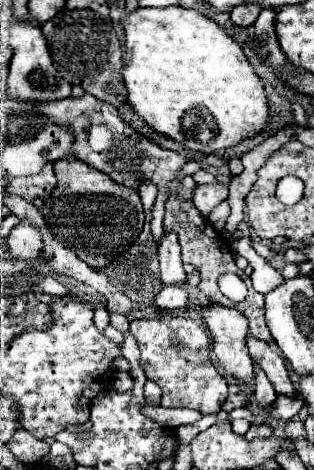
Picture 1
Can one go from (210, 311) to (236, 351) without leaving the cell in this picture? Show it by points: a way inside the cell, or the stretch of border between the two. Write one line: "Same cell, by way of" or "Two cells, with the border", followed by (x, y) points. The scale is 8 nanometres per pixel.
Same cell, by way of (234, 351)

